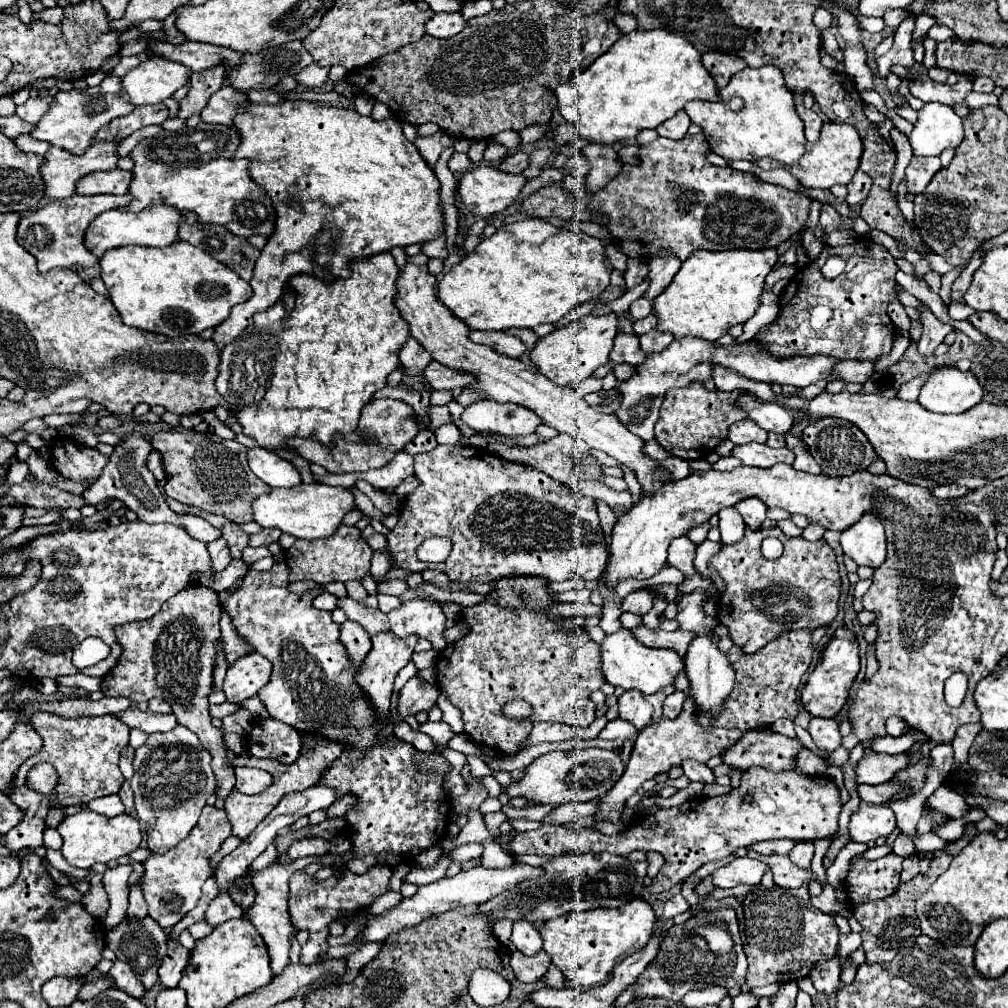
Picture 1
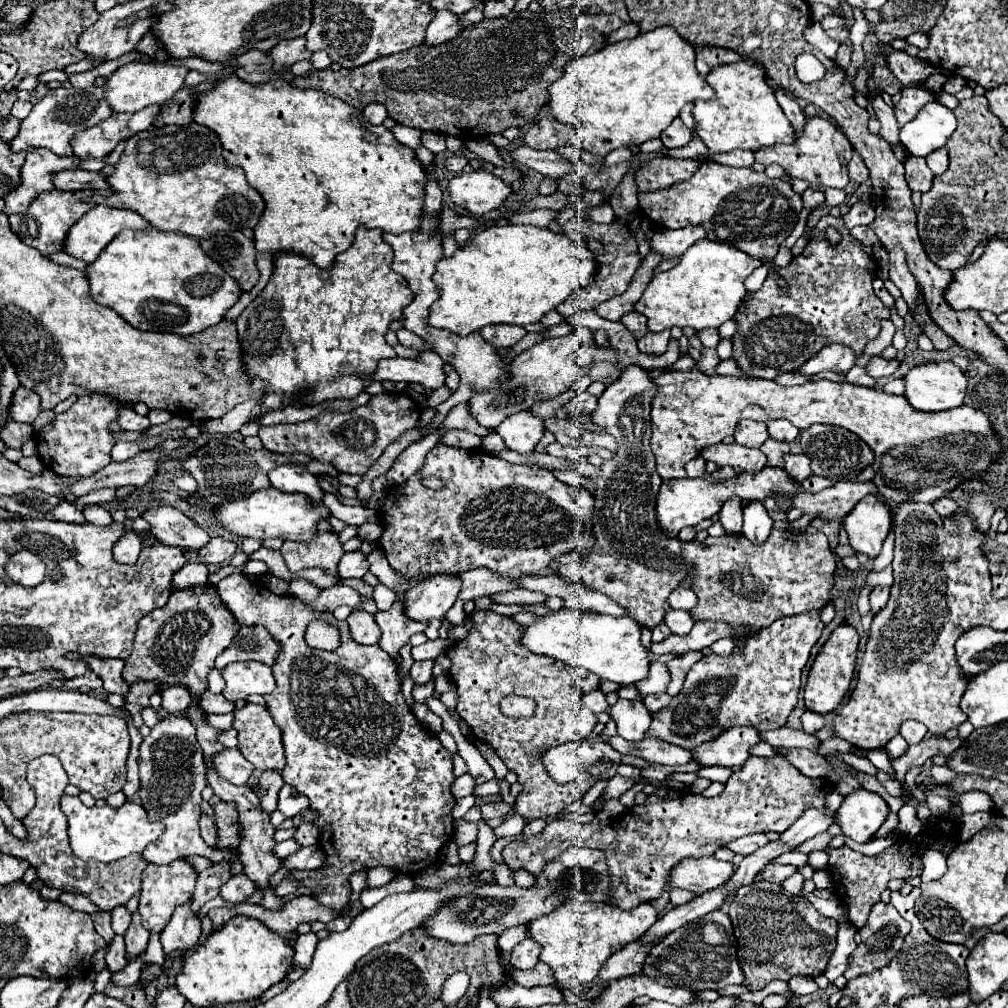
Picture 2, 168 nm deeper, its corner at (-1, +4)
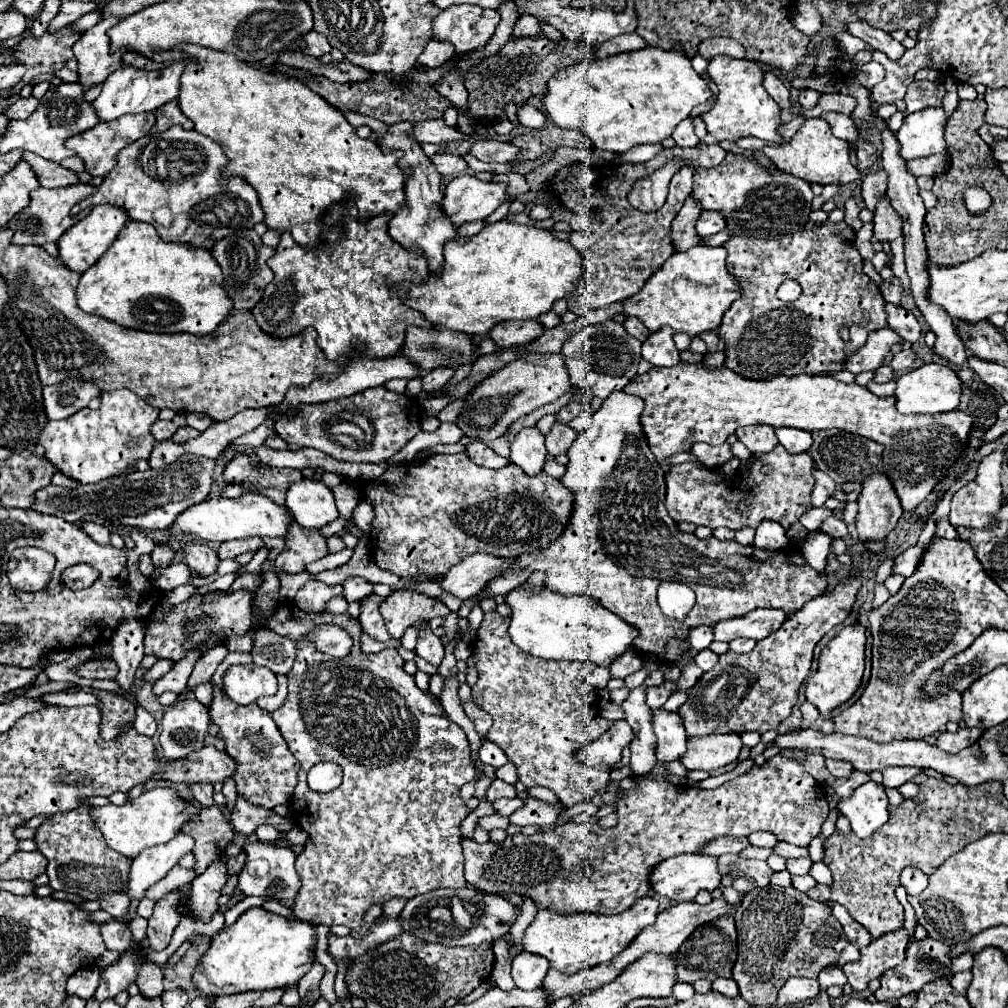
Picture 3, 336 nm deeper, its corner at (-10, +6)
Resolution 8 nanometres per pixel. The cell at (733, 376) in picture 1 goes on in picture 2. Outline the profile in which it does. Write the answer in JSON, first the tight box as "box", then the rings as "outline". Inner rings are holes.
{"box":[697,348,721,374],"outline":[[[701,348],[701,360],[697,364],[697,368],[705,374],[717,374],[717,366],[719,366],[721,358],[717,356],[717,350],[715,348]]]}

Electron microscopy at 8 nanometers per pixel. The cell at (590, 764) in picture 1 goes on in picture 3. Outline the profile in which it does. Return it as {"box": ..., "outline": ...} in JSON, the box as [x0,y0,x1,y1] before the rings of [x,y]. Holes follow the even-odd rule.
{"box":[578,720,634,766],"outline":[[[626,720],[614,722],[598,740],[592,740],[588,746],[584,746],[578,752],[580,762],[598,766],[598,764],[608,764],[614,766],[620,760],[620,752],[626,744],[634,740],[634,730]]]}

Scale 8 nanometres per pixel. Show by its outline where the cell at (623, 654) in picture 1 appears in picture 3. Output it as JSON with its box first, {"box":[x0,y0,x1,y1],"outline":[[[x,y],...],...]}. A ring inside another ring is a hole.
{"box":[504,584,638,666],"outline":[[[526,584],[516,586],[506,594],[504,602],[510,606],[510,638],[512,642],[538,658],[554,660],[580,660],[594,662],[596,666],[610,666],[614,656],[624,654],[632,640],[638,636],[630,624],[622,622],[608,608],[602,608],[592,596],[574,594],[564,596],[542,588],[540,592],[528,590]]]}

